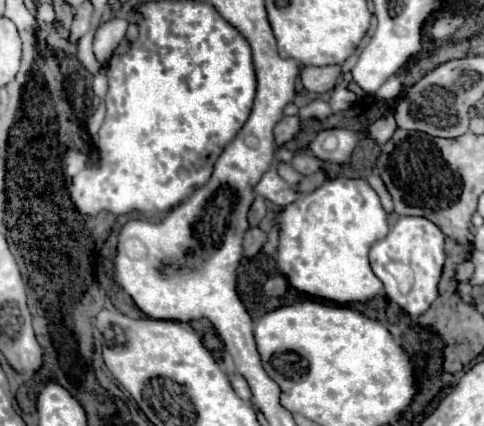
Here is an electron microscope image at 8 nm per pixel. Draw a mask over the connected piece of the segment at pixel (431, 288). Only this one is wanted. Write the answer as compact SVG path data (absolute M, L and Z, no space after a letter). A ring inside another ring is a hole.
M400 216L394 222L390 234L370 248L370 266L374 274L384 282L386 296L394 300L402 310L406 310L412 318L422 316L430 308L430 304L438 298L438 282L442 276L444 260L446 260L444 234L432 220L426 220L424 216ZM388 262L402 262L408 268L412 268L414 278L408 292L392 292L392 274L386 274L384 270Z

